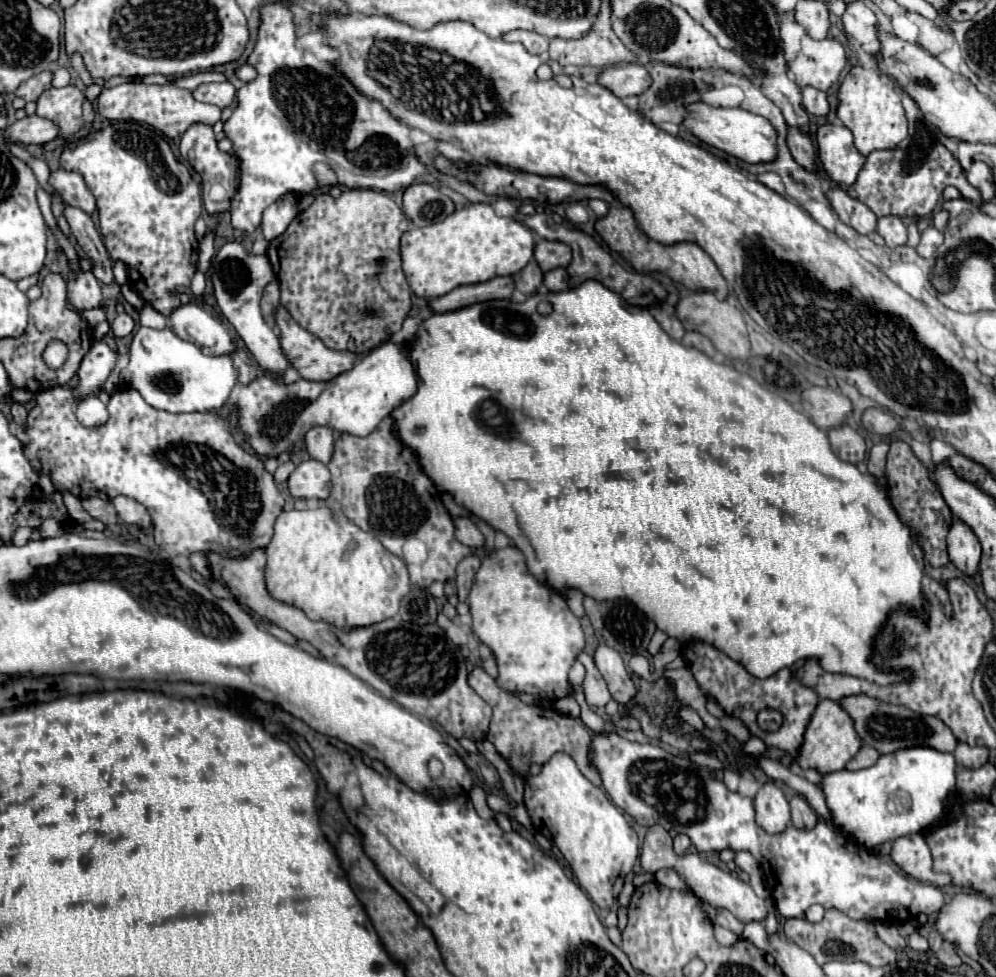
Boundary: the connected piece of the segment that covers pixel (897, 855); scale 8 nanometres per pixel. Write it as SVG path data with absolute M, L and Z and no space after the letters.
M921 833L907 835L903 839L893 841L893 853L891 859L913 879L923 883L935 883L939 887L951 885L951 875L947 873L935 873L931 865L931 853L921 837Z

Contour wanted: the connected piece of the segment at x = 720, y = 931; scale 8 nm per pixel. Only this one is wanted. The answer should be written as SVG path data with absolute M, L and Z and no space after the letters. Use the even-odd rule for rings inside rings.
M715 925L715 939L719 945L733 945L739 941L739 935L733 933L731 929L725 929L721 925Z

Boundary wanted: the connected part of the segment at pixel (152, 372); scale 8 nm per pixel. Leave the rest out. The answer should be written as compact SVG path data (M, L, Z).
M139 327L129 347L129 363L121 371L121 383L141 393L141 397L155 409L169 413L193 413L193 411L215 411L225 405L237 371L229 355L209 357L189 341L179 339L171 329L149 329Z

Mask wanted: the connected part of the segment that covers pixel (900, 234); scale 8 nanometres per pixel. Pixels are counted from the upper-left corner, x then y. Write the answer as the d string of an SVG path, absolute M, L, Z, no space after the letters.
M881 217L877 223L877 233L885 239L887 247L899 247L907 241L907 227L901 217Z

